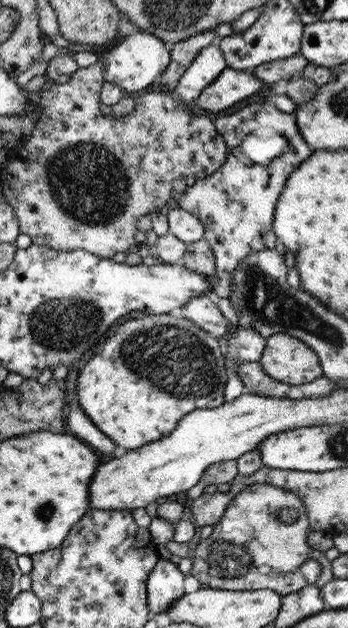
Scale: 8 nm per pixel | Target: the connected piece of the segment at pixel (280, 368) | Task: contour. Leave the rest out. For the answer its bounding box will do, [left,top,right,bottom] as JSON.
[257,333,323,384]

